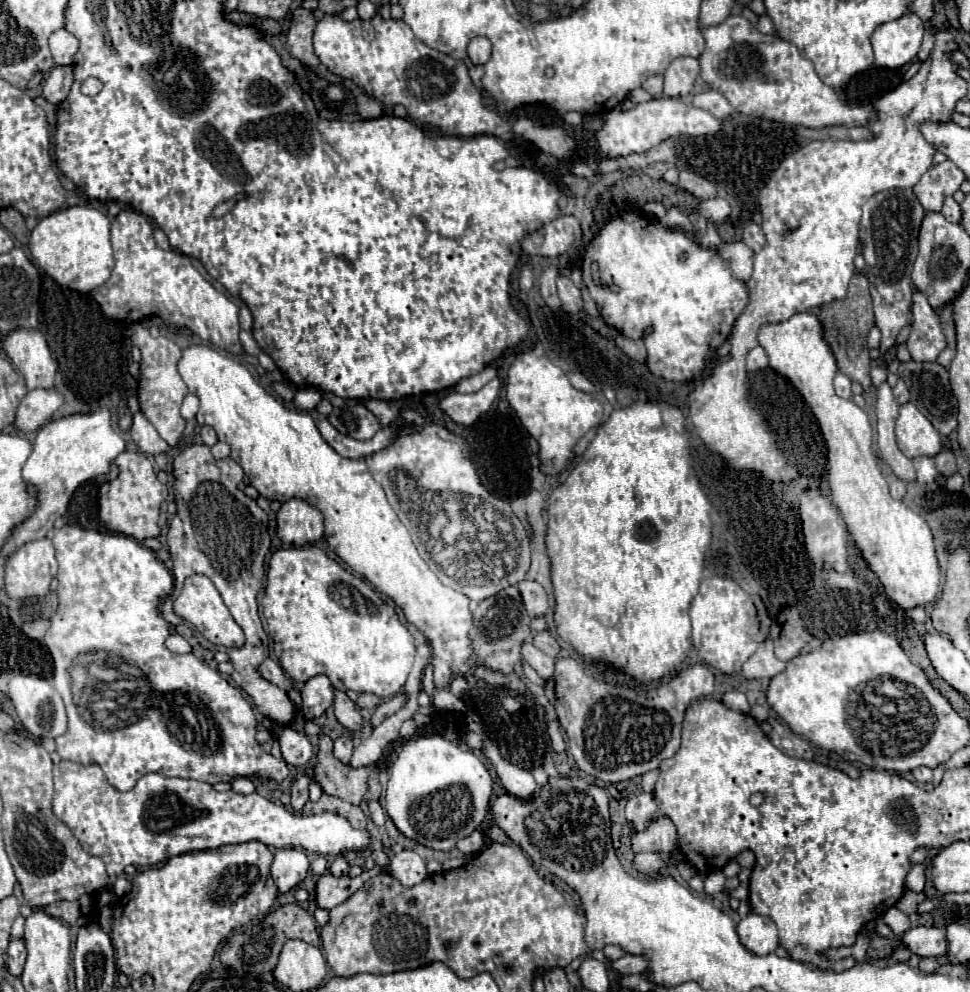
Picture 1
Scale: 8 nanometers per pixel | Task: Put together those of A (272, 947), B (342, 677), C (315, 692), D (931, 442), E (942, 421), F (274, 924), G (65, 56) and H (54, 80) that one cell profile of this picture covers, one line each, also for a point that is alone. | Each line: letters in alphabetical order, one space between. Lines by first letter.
A F
B
C
D
E
G
H

